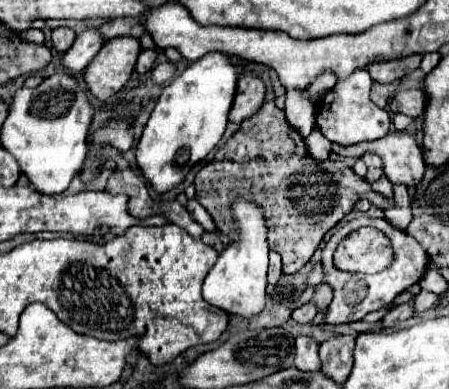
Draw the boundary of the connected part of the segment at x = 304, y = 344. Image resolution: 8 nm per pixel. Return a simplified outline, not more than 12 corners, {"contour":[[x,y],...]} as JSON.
{"contour":[[296,337],[294,367],[318,371],[318,343],[312,337]]}

